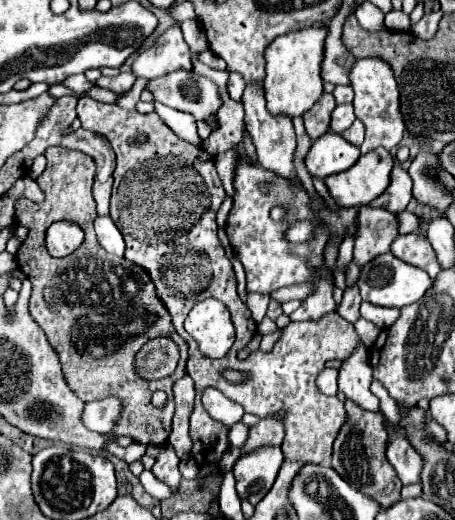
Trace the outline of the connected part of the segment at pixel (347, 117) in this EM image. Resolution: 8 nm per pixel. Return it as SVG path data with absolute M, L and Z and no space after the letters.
M348 103L348 105L338 105L334 111L332 111L332 121L330 121L330 131L334 133L342 133L346 131L352 123L354 123L354 107Z

